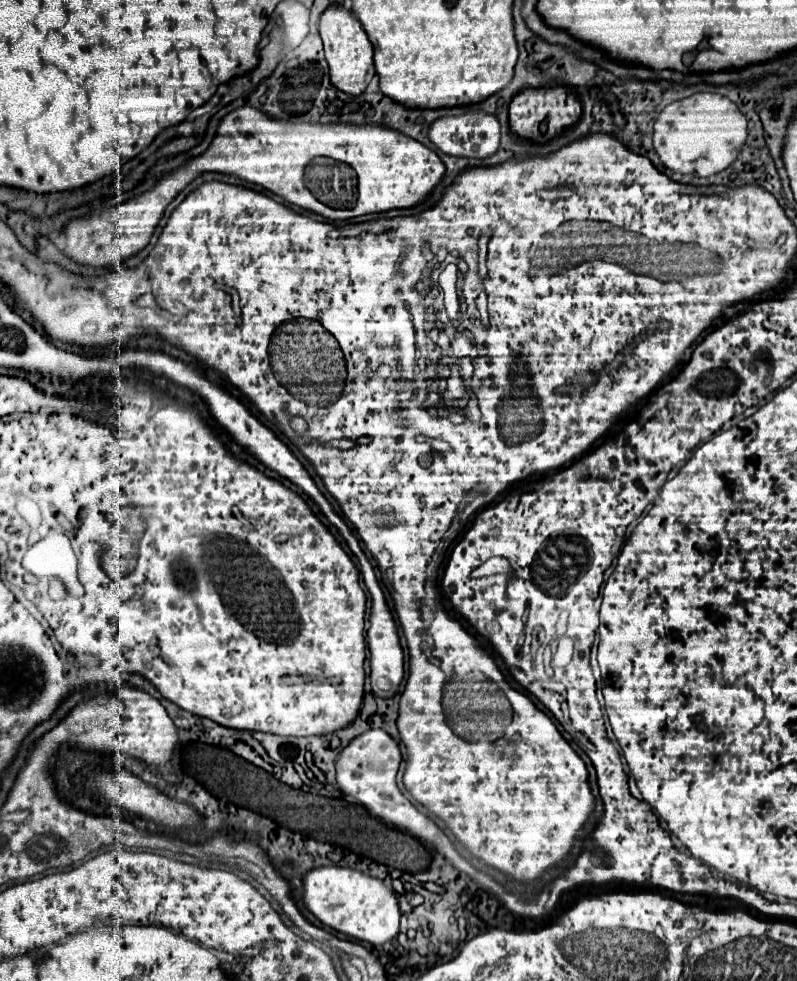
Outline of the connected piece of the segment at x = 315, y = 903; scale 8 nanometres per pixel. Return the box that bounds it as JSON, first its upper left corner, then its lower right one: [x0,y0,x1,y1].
[301,866,399,946]

